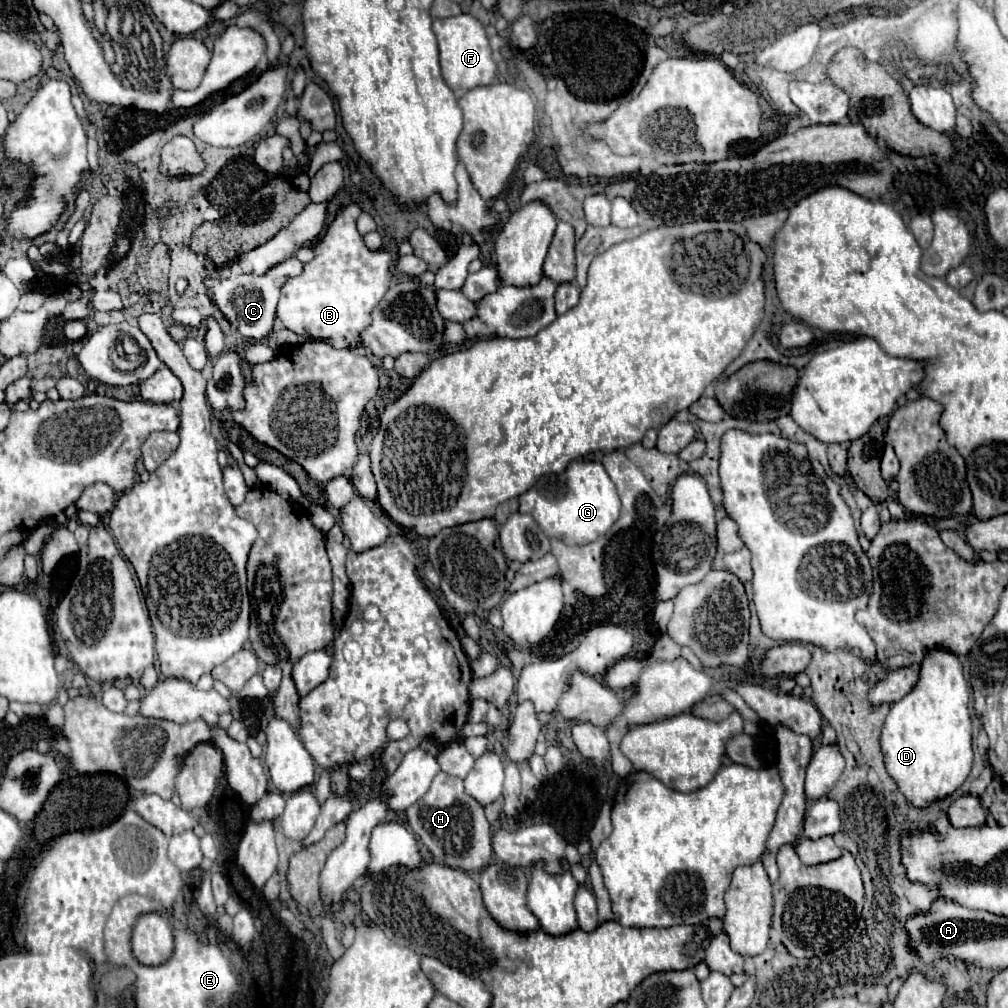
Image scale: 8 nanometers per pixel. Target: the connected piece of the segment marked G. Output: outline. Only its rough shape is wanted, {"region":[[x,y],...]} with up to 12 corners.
{"region":[[574,460],[518,500],[544,534],[594,542],[620,516],[600,462]]}

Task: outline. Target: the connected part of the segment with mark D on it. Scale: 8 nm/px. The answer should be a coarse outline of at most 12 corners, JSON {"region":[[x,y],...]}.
{"region":[[928,652],[894,702],[880,750],[912,806],[972,770],[958,656]]}

